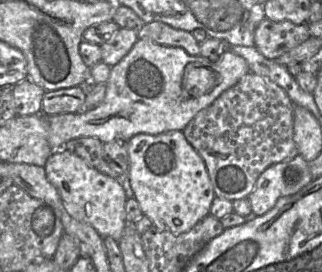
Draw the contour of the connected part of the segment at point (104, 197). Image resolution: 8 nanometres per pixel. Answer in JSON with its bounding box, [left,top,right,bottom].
[44,150,128,242]

